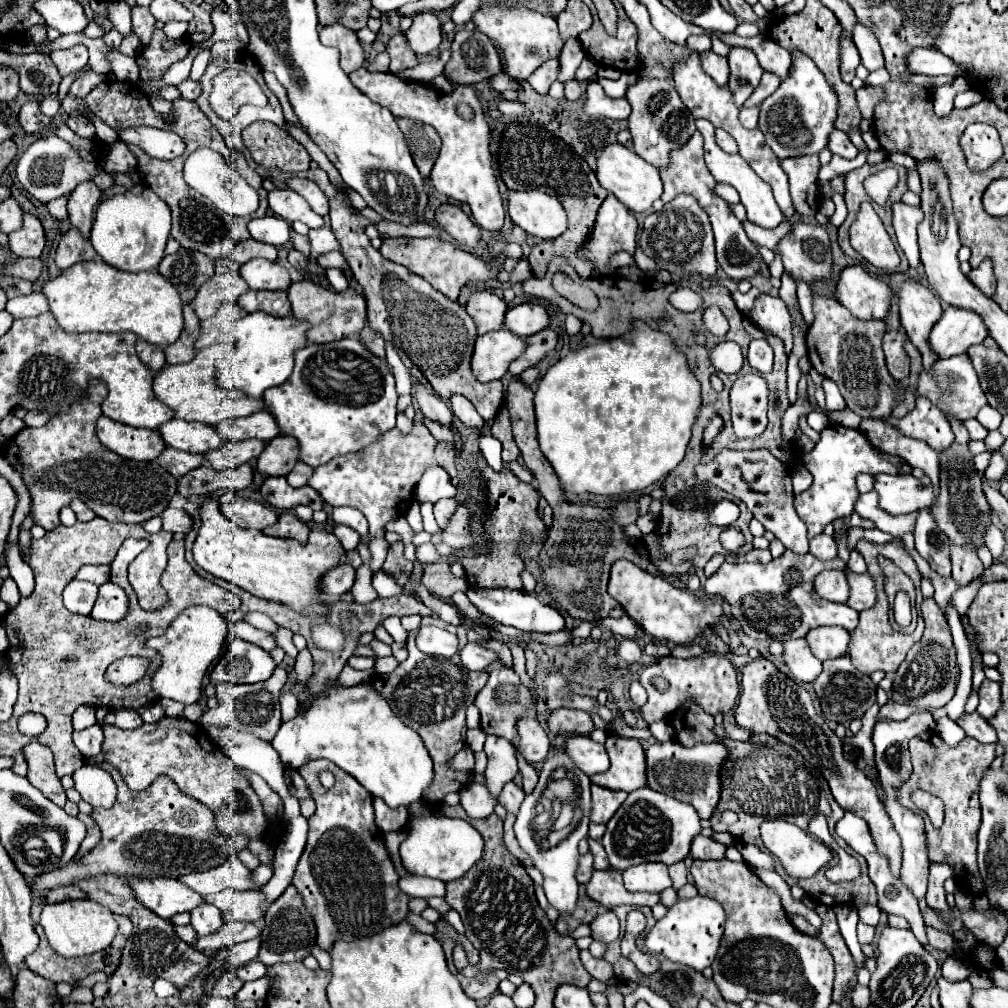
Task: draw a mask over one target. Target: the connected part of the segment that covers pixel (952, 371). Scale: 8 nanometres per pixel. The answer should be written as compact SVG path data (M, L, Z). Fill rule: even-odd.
M968 354L952 356L948 360L938 360L934 364L934 372L936 372L936 376L930 376L926 370L922 370L916 394L928 396L944 414L952 414L958 420L976 418L978 410L986 404L986 396L984 396L984 392L980 388L976 370L972 368L972 362L968 360Z

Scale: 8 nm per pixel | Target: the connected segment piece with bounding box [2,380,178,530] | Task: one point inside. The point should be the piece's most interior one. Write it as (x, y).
(63, 460)

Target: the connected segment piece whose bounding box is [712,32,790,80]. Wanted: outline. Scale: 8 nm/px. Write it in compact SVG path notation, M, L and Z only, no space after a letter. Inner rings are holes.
M712 32L716 38L720 38L722 42L730 44L730 46L746 46L750 48L760 66L766 70L766 72L772 72L776 74L780 80L784 80L788 76L788 68L790 68L790 54L788 50L784 50L782 46L778 46L774 40L770 40L768 36L764 34L758 34L754 38L740 38L736 36L734 32L732 34L718 34L718 32Z

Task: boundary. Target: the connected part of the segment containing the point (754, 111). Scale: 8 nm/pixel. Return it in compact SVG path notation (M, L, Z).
M754 106L754 108L742 108L740 110L740 122L744 128L756 128L758 126L758 114L760 110Z

